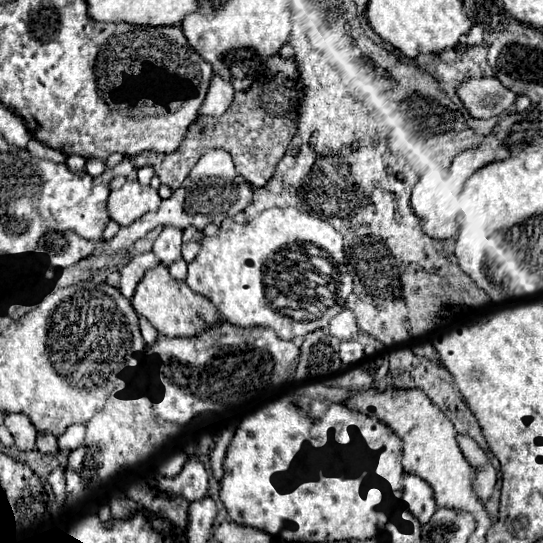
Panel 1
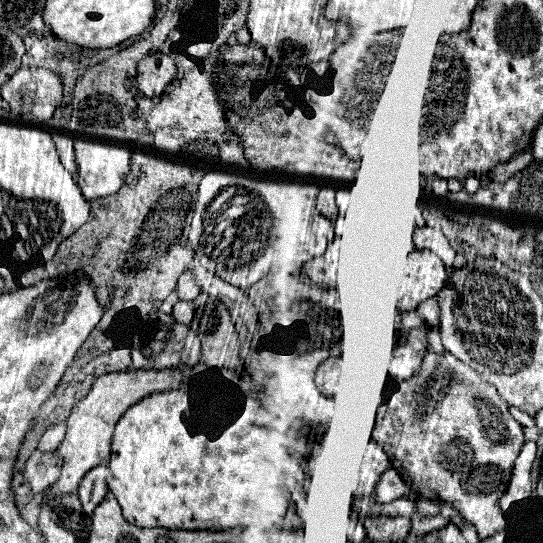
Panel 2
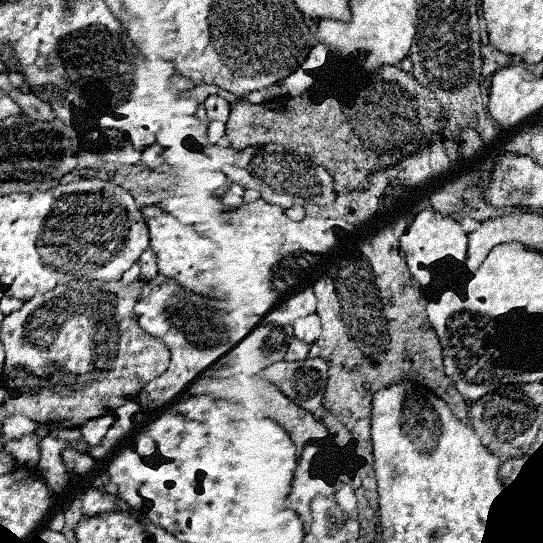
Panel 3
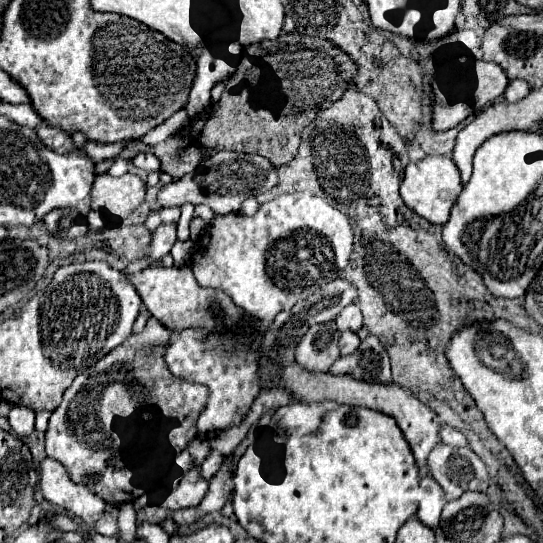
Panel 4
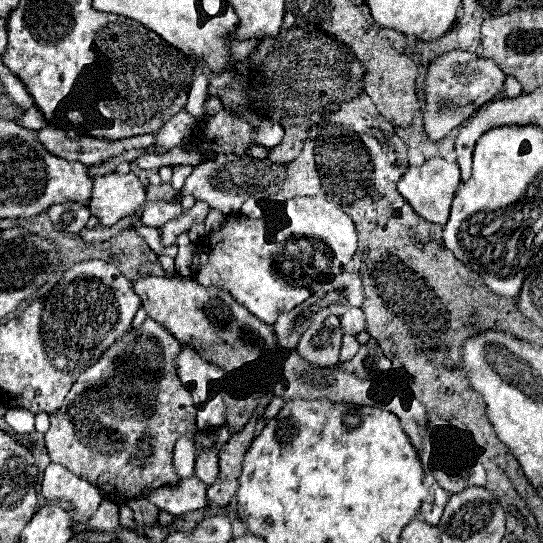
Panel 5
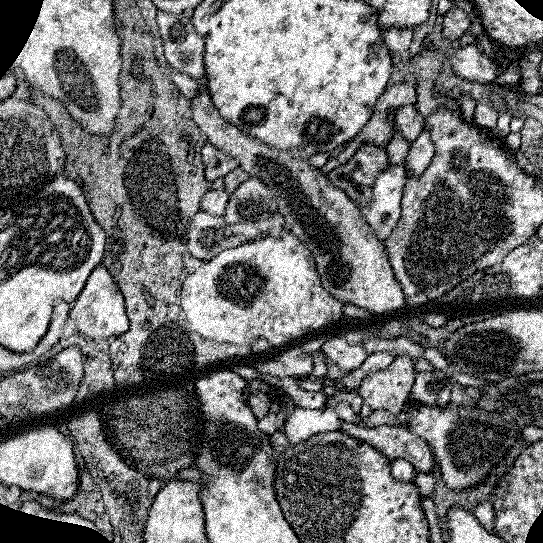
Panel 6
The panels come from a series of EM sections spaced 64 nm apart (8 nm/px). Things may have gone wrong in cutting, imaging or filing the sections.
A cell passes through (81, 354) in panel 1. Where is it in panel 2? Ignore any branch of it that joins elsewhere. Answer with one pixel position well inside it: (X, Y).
(534, 356)

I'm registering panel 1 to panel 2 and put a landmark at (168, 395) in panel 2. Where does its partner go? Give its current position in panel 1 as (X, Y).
(348, 410)

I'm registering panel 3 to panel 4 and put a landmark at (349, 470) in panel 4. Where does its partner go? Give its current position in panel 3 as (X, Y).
(236, 477)

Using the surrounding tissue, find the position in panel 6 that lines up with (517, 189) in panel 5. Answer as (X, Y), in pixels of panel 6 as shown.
(17, 273)

